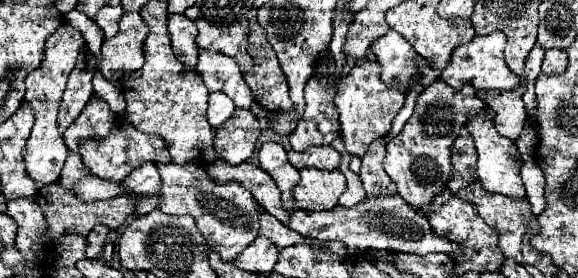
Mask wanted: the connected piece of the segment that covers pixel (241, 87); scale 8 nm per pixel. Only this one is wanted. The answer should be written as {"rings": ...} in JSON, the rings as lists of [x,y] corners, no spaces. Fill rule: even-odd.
{"rings":[[[201,50],[197,72],[201,74],[209,92],[225,92],[235,102],[235,108],[249,108],[253,104],[251,90],[233,58],[221,52]]]}

